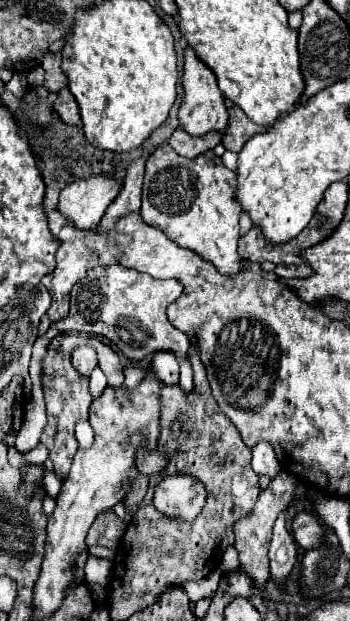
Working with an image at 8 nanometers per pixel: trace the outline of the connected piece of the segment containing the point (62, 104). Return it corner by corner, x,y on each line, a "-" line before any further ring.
64,87
64,89
56,95
54,109
58,111
58,115
62,117
64,123
70,123
70,125
80,123
80,109
78,109
78,103
76,103
76,99
74,99
74,95
70,93
68,87

